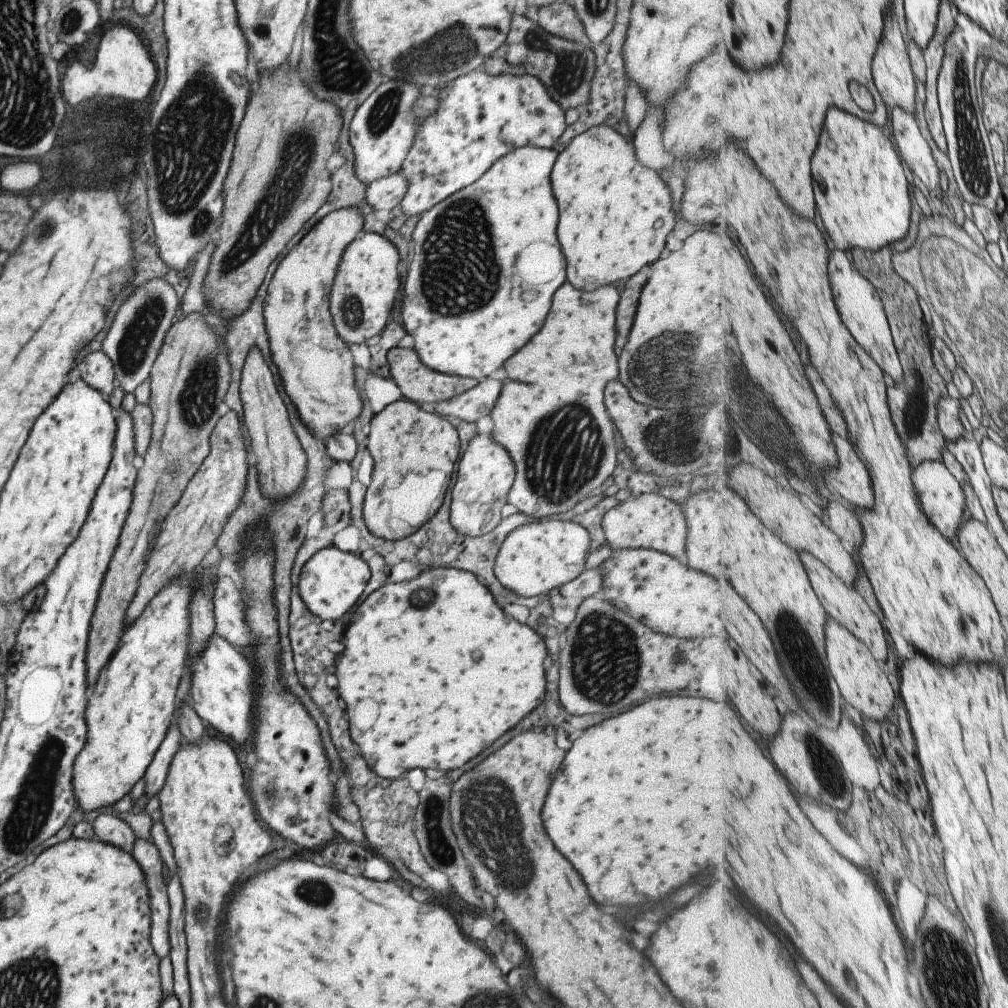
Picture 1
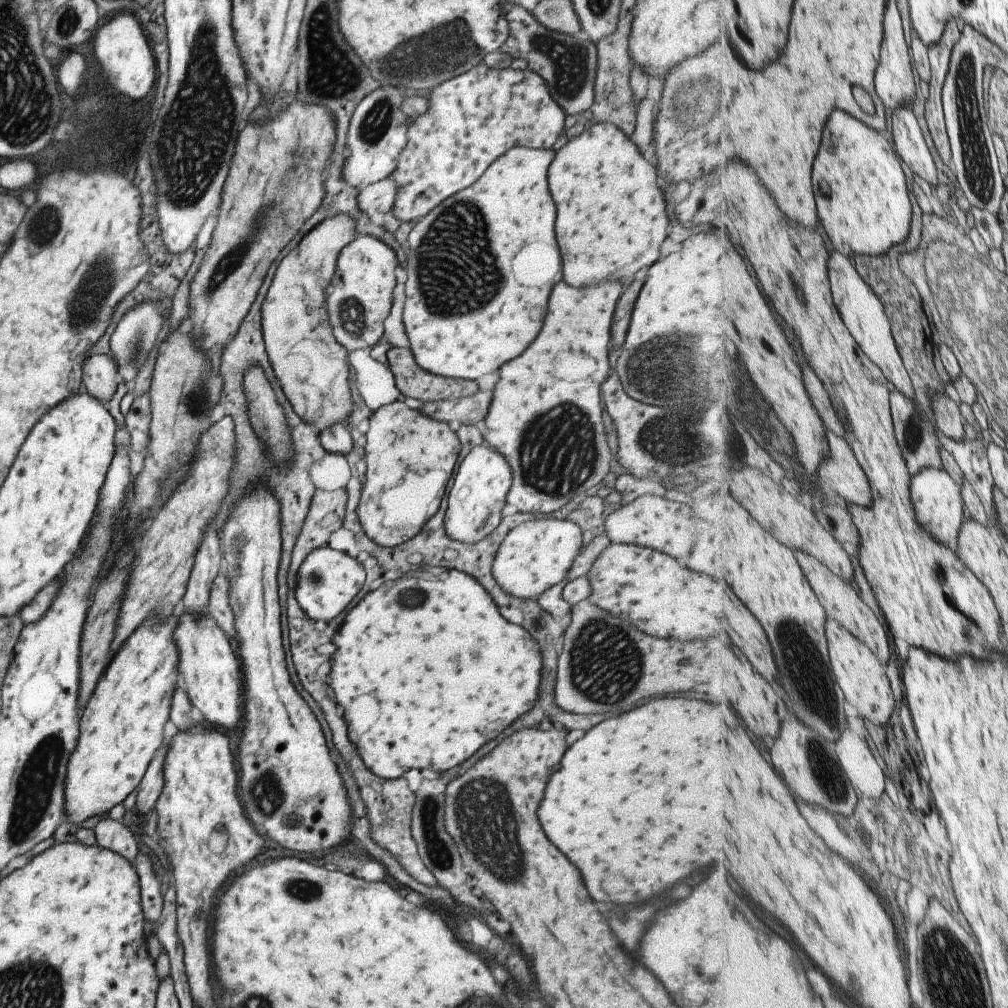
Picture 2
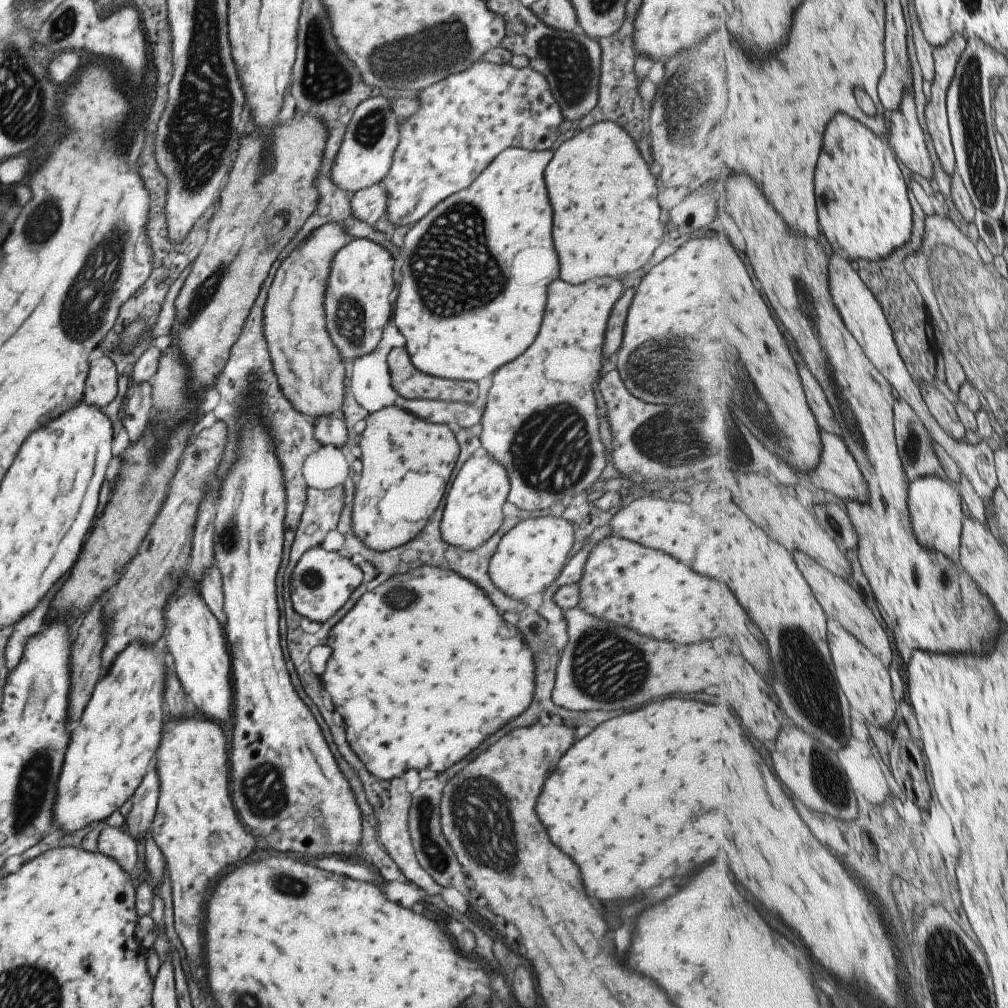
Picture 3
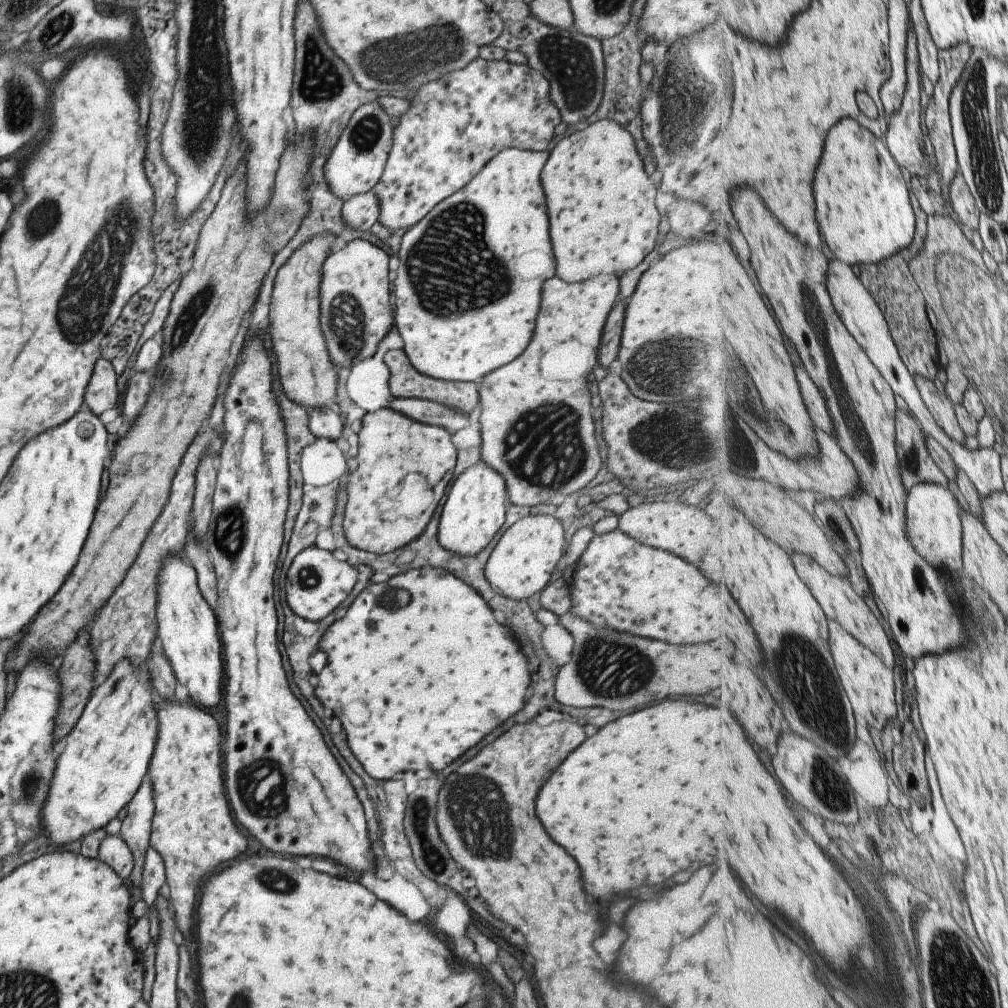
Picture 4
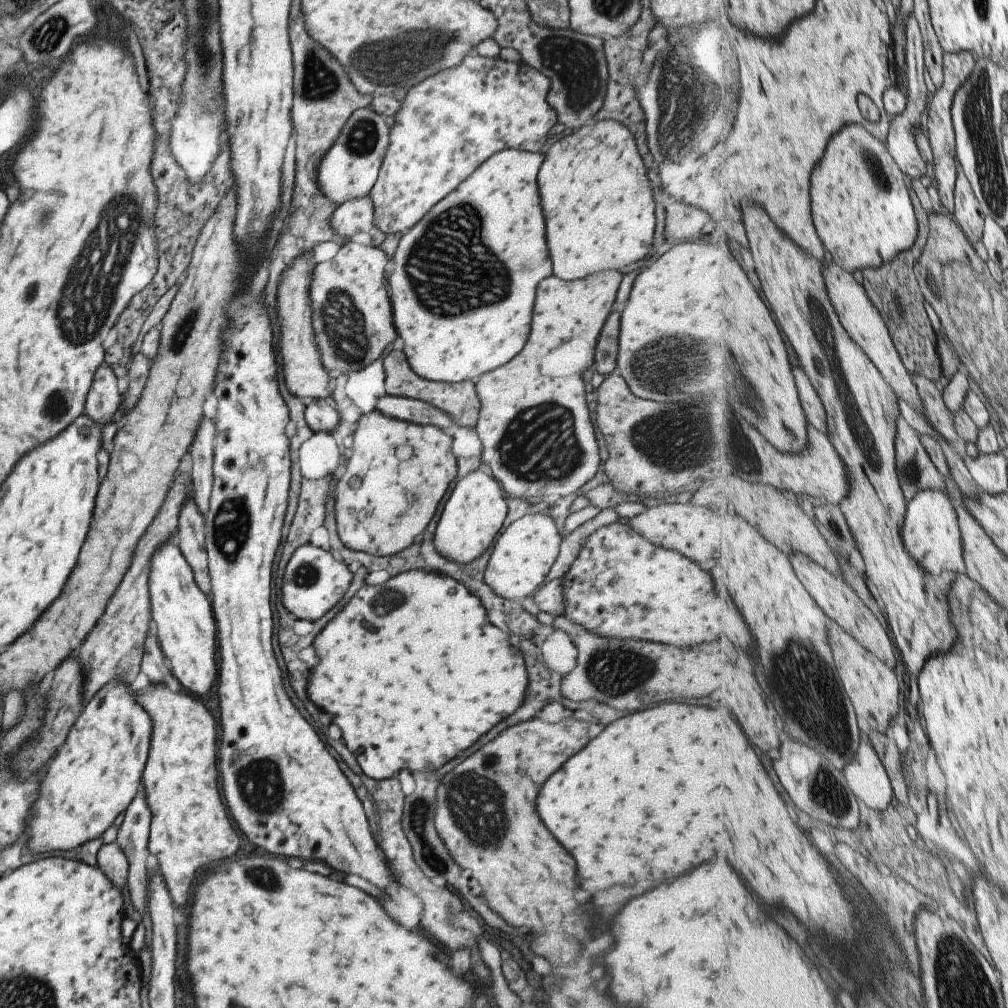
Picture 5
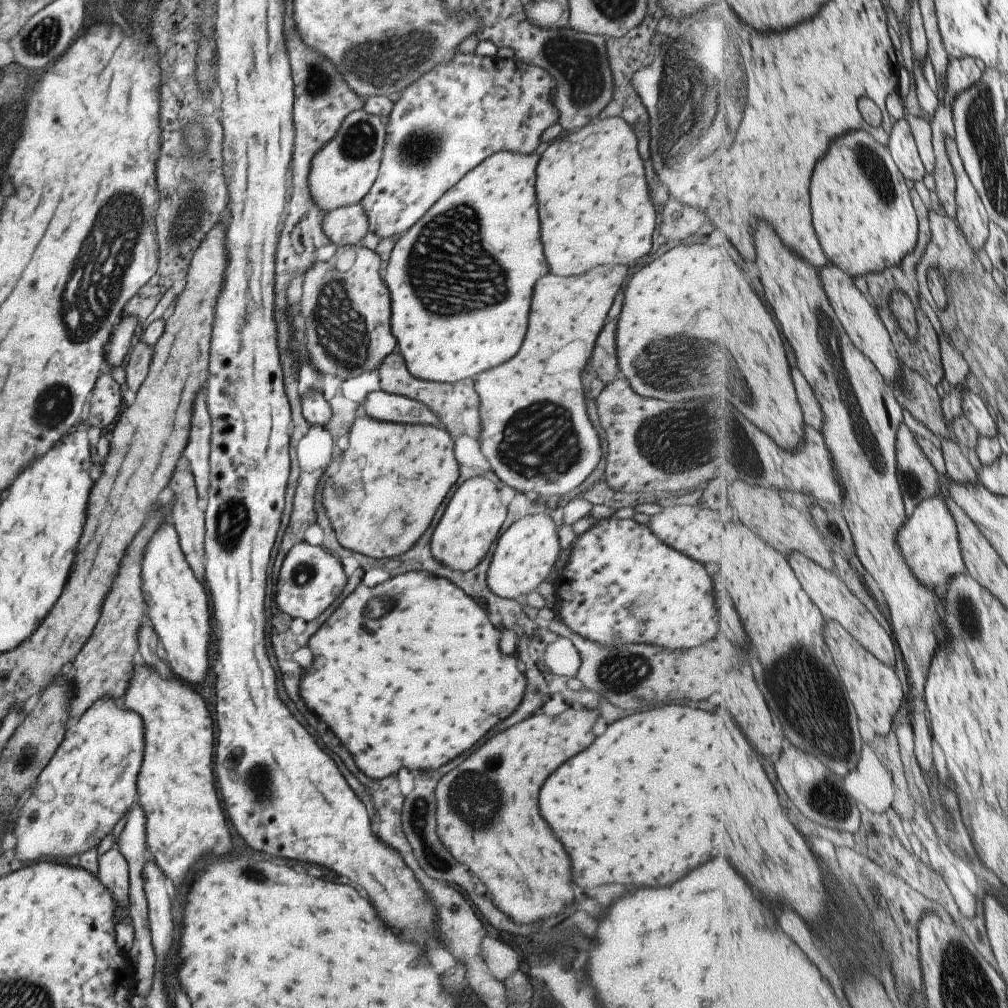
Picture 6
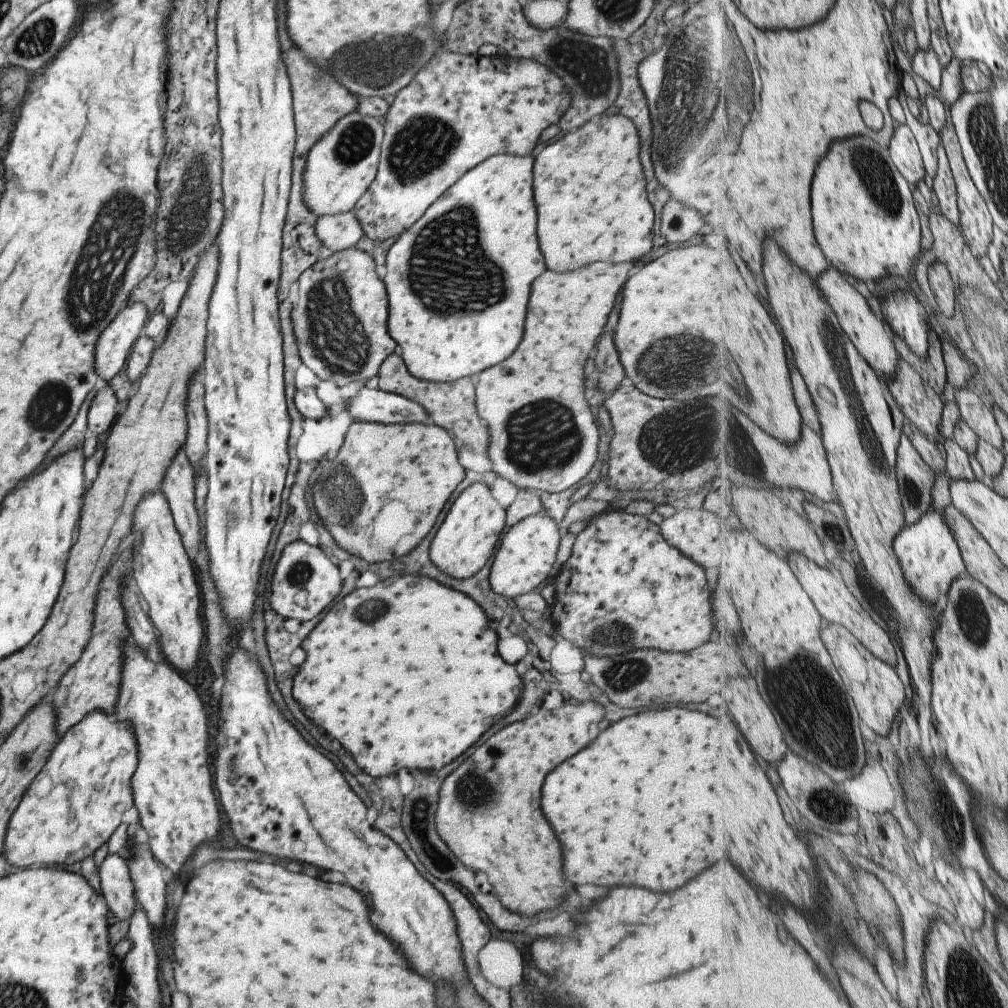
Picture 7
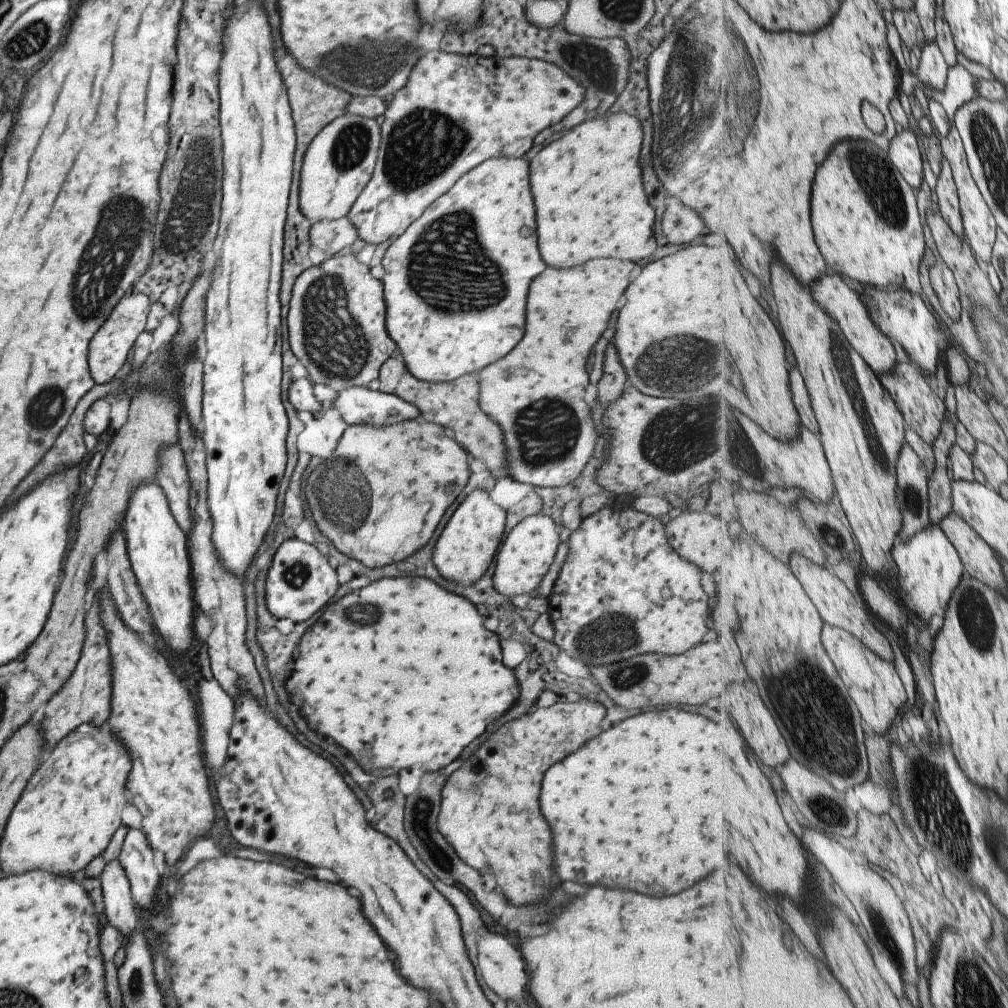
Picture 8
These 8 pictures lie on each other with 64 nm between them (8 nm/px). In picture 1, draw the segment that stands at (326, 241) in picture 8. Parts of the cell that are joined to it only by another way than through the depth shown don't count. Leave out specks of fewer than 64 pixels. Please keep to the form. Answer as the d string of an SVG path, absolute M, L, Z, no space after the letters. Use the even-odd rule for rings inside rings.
M393 174L371 182L366 188L366 210L392 210L400 206L404 194L408 190L408 180L402 174Z

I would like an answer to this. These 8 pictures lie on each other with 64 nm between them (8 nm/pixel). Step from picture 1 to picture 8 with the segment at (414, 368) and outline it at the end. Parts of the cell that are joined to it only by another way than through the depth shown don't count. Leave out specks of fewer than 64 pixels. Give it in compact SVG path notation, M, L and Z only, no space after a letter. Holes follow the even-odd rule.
M396 355L388 358L382 365L378 378L379 391L398 396L406 402L413 404L418 408L421 419L426 422L439 424L442 428L450 430L454 440L462 444L462 448L468 452L468 455L475 456L484 460L488 466L488 471L495 478L509 478L514 480L508 470L506 470L506 448L504 448L504 434L496 420L488 418L480 404L478 404L478 395L480 394L480 384L477 375L468 374L460 376L456 380L443 383L430 383L417 379L410 374L405 362Z

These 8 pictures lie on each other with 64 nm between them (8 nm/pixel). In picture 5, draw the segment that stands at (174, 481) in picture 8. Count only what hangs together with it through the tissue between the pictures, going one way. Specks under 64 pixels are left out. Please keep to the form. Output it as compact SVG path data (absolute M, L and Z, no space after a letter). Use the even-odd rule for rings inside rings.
M193 490L179 515L178 546L184 559L193 569L196 585L210 602L213 600L205 546L205 518L193 502Z

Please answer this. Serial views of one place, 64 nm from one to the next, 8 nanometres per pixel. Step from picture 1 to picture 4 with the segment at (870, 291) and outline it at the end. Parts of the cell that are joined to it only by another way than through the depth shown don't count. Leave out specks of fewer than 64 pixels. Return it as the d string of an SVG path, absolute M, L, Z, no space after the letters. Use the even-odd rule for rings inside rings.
M838 258L832 260L829 286L833 302L838 313L841 314L842 321L845 322L850 333L861 342L861 346L866 350L874 365L877 365L878 369L885 374L885 378L893 386L893 390L903 397L912 414L921 421L926 434L929 437L936 438L952 454L958 467L961 467L972 478L982 498L992 496L994 492L1005 491L1003 458L998 454L998 450L984 447L980 447L978 450L970 450L968 446L958 443L952 436L949 436L942 429L942 426L938 424L921 394L921 388L917 384L916 376L911 372L910 367L906 365L905 358L901 356L901 352L896 346L896 340L894 340L890 328L888 328L888 320L884 316L884 310L882 310L877 298L873 296L865 282L860 277L858 278L854 268Z

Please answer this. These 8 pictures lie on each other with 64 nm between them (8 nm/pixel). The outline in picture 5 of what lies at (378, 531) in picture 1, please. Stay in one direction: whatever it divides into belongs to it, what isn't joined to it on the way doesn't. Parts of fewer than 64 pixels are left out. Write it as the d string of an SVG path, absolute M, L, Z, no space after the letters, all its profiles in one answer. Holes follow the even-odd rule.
M379 411L364 413L353 435L353 456L332 476L338 480L336 488L336 521L342 543L352 551L361 551L378 557L398 555L417 542L429 522L410 522L414 510L424 514L426 508L434 508L456 478L456 456L452 454L452 438L436 426L420 426L385 416Z

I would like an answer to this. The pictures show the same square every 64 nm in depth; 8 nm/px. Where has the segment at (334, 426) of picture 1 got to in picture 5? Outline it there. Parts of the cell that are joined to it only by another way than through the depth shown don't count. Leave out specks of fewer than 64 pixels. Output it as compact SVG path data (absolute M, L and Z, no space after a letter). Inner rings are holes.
M313 250L297 257L282 272L276 296L279 317L279 352L277 358L283 368L286 389L303 401L330 399L330 374L321 360L319 344L314 340L313 309L310 297L313 271L317 266Z

